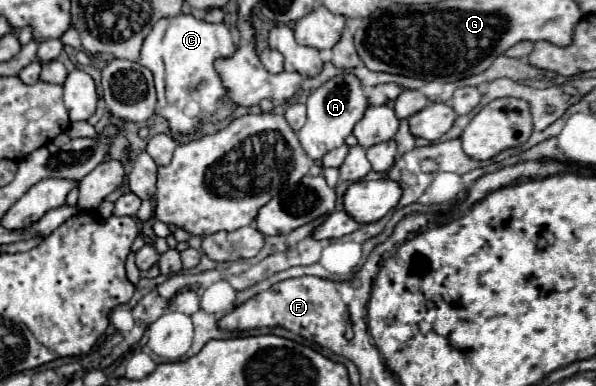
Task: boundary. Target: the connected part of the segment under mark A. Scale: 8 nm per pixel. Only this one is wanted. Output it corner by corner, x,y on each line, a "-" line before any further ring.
342,72
334,78
330,78
320,88
312,90
306,100
306,108
308,108
308,120
300,128
300,132
296,132
296,136
298,136
304,152
312,160
320,160
326,152
342,146
346,136
352,134
354,124
364,116
364,112
368,108
368,96
364,94
364,86
358,80
358,76
354,76
352,72

